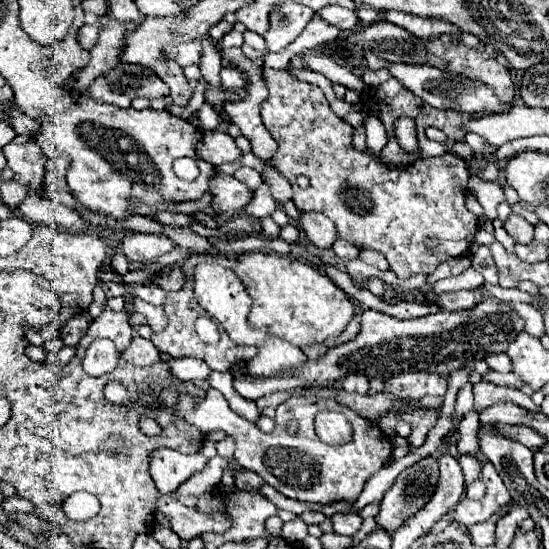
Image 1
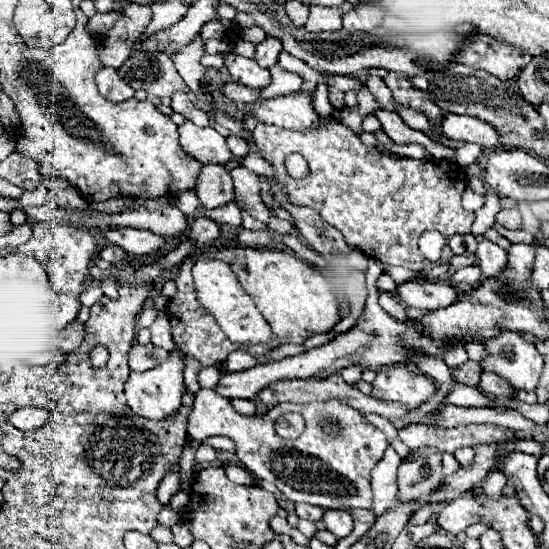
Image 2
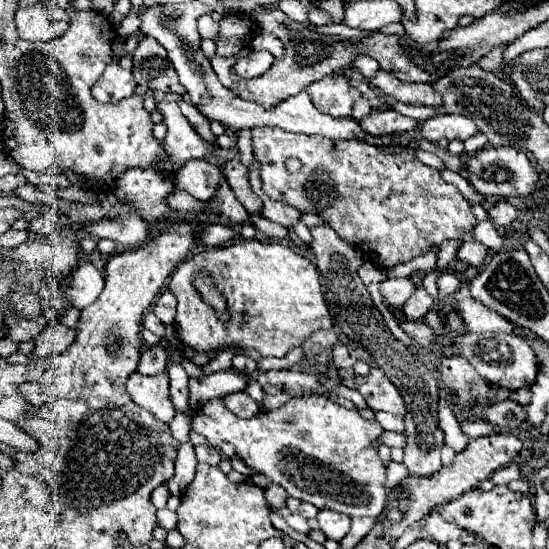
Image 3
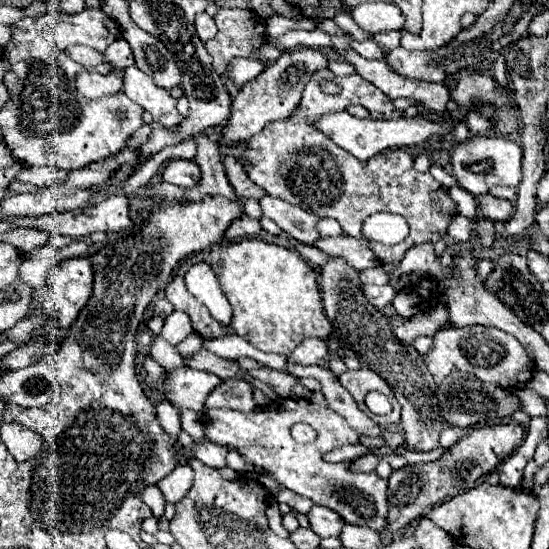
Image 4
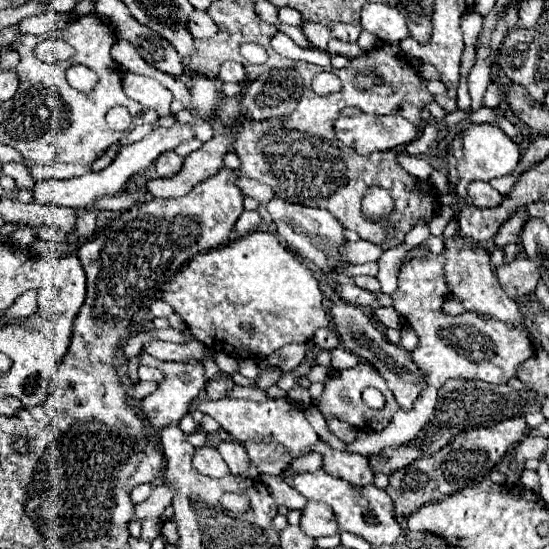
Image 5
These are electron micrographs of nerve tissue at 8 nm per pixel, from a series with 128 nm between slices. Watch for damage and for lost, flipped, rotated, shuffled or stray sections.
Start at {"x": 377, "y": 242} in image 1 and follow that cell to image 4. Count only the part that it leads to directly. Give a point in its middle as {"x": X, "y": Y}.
{"x": 293, "y": 161}

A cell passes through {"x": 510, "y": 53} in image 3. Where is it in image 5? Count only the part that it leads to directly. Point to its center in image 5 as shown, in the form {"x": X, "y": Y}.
{"x": 492, "y": 99}

